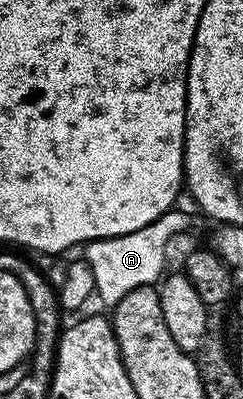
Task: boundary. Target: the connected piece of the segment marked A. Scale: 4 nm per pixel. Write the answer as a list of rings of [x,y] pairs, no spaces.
[[[177,211],[164,212],[158,220],[143,226],[143,230],[131,230],[131,234],[91,240],[84,245],[83,258],[95,274],[95,296],[98,301],[101,299],[106,306],[112,306],[127,298],[131,290],[156,285],[162,279],[166,271],[165,255],[169,252],[169,239],[185,228],[185,216]]]

